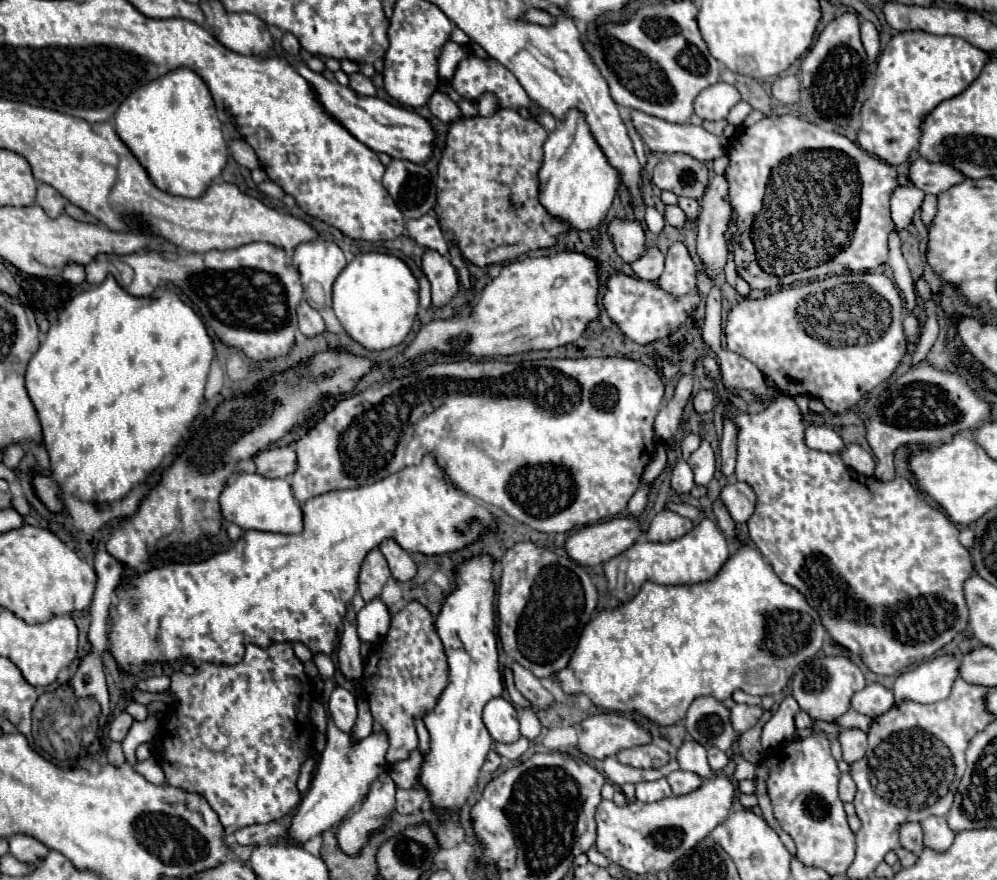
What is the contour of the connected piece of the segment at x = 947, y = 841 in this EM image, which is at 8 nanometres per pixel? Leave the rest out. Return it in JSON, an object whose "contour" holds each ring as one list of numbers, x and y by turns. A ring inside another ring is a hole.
{"contour":[[927,817,921,827,925,833,925,847,933,851,947,851,951,847,955,833,949,829,945,817]]}

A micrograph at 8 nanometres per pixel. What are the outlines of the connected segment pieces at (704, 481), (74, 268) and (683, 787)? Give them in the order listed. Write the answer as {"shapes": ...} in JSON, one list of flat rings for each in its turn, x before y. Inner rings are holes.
{"shapes":[[[701,441,699,449,689,457,687,461,695,473,695,483,697,485,709,485,715,473,715,453,707,441]],[[69,263,67,267,65,267,65,271,63,271,63,277,65,277,65,281,69,281,69,283,73,283,73,285,79,285,79,283,83,283,85,281,85,267,83,265,79,265,79,263]],[[673,771,667,775,667,781,671,785,673,795,687,795,695,791,695,787,703,785,701,777,697,777,695,773,687,773,687,771]]]}

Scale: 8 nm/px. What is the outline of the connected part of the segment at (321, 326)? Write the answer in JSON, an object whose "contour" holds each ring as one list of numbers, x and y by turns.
{"contour":[[303,301,297,307,297,317,299,317,299,331,305,337,317,337,317,335,327,331,327,325,325,325,323,317,307,301]]}

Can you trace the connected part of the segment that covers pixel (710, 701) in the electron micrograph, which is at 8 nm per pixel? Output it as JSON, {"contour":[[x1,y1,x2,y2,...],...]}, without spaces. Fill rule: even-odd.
{"contour":[[699,697,691,703,685,729,703,747,719,747,721,751,727,751,737,737,731,727,731,711,713,697]]}

